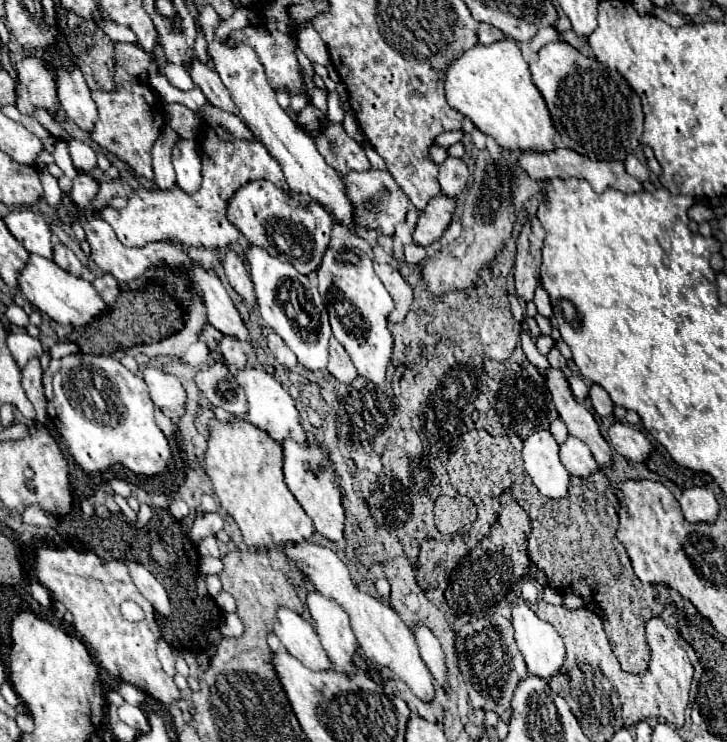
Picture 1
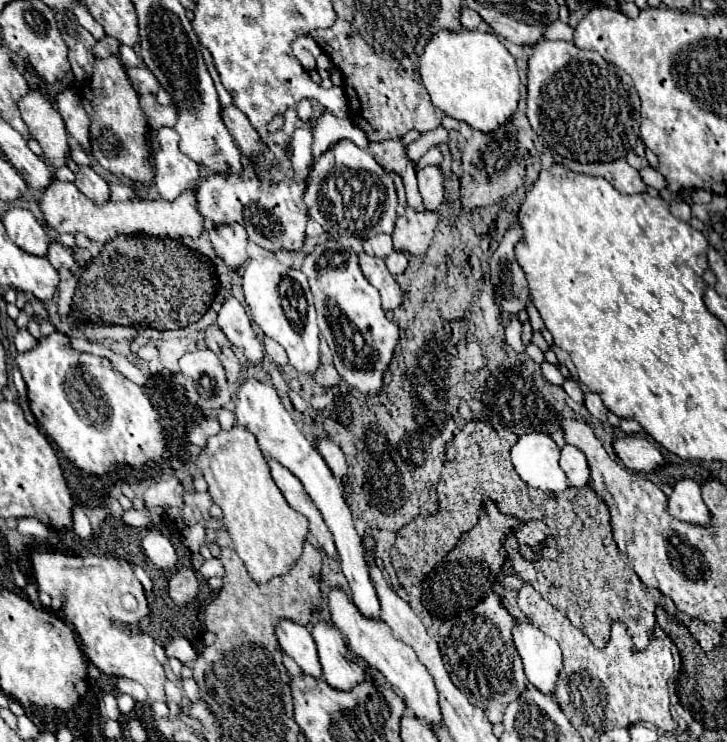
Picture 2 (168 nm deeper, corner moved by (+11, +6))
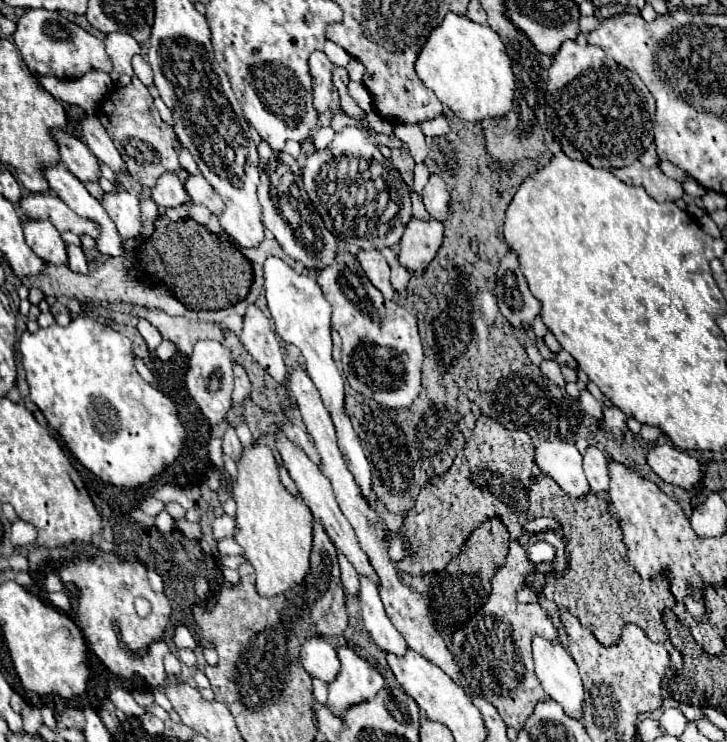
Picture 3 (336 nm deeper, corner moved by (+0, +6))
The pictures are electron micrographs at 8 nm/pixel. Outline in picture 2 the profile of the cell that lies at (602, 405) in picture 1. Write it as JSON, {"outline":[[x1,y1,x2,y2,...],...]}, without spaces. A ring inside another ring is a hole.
{"outline":[[588,391,586,395,584,395,584,405,586,405,586,409,590,411,590,415,592,417,596,417,596,419,600,419,602,423,606,421,606,413,608,413,608,409,604,407,604,403,602,403,602,399,596,395,596,393,592,393,592,391]]}

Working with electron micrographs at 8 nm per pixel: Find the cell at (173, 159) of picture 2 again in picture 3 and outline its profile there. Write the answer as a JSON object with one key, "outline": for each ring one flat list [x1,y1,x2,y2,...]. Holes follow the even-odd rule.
{"outline":[[165,173,159,177,157,185,153,187,153,201,157,207,179,207,187,201,187,191,183,189,183,181,175,173]]}

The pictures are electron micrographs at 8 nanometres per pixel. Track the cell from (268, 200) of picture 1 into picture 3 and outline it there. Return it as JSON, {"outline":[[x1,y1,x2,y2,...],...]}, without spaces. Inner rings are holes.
{"outline":[[189,175,185,179,185,191,187,191,191,203,205,205,215,215,223,213,221,197,215,193,215,189,211,189,211,185,207,183,207,179,203,175]]}

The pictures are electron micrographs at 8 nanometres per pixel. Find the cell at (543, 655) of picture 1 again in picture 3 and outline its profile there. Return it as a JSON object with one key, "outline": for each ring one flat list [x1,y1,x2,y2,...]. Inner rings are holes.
{"outline":[[535,637,535,641,533,641,533,663,535,663,535,675,537,675,539,683,543,685,545,693,547,693,553,701,557,701,569,717,581,719,581,715,583,715,585,687,583,687,579,669,577,669,577,665,575,665,573,657,565,651,565,647,559,645,559,643,551,643,551,641,547,641,547,639]]}

